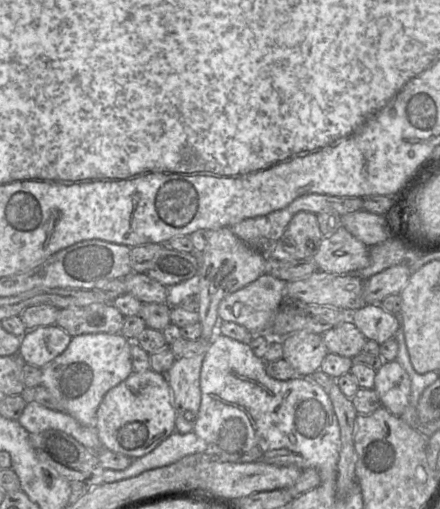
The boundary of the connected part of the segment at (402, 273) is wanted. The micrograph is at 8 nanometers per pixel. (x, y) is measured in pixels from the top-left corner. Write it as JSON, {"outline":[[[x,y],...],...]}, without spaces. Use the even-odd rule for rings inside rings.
{"outline":[[[406,265],[389,267],[364,281],[363,298],[366,304],[381,304],[389,295],[400,294],[411,276]]]}

